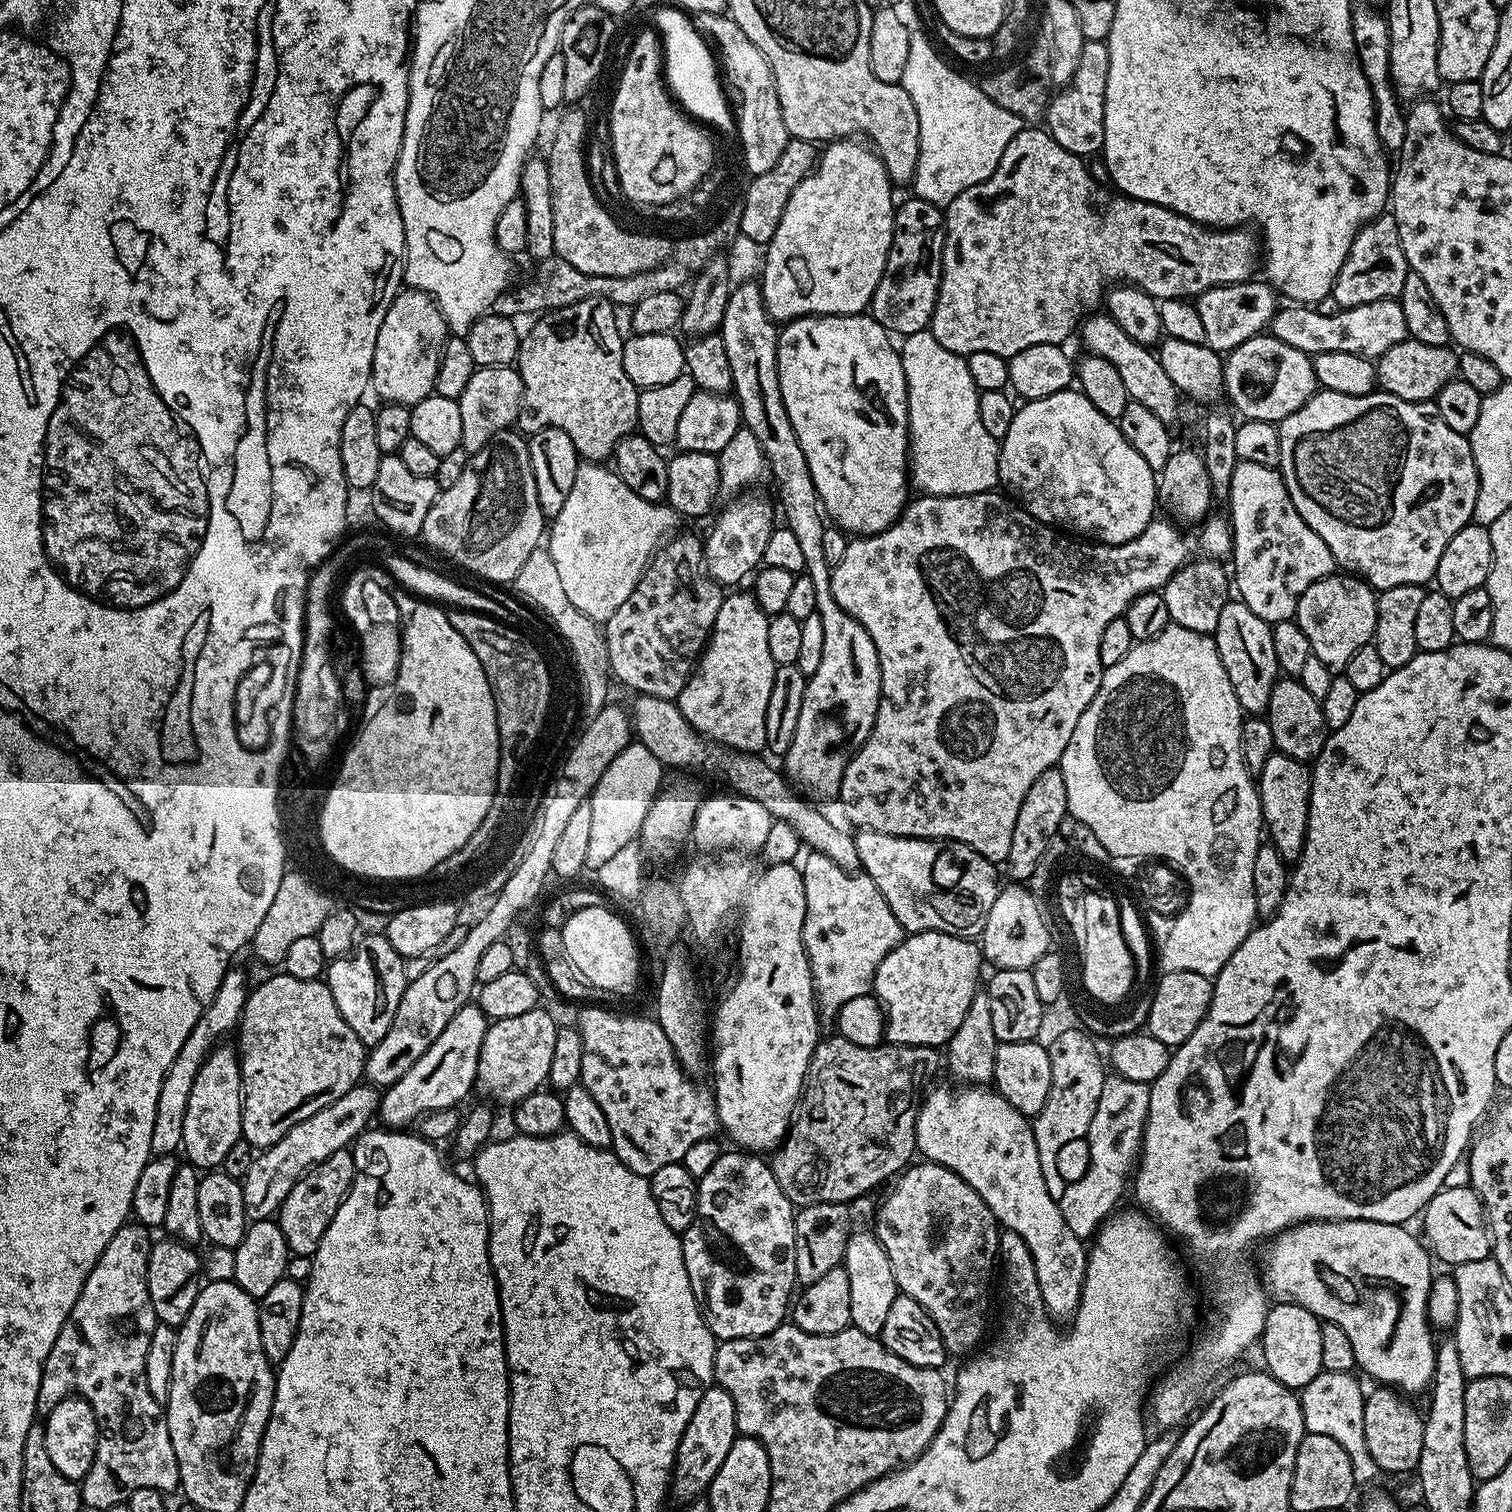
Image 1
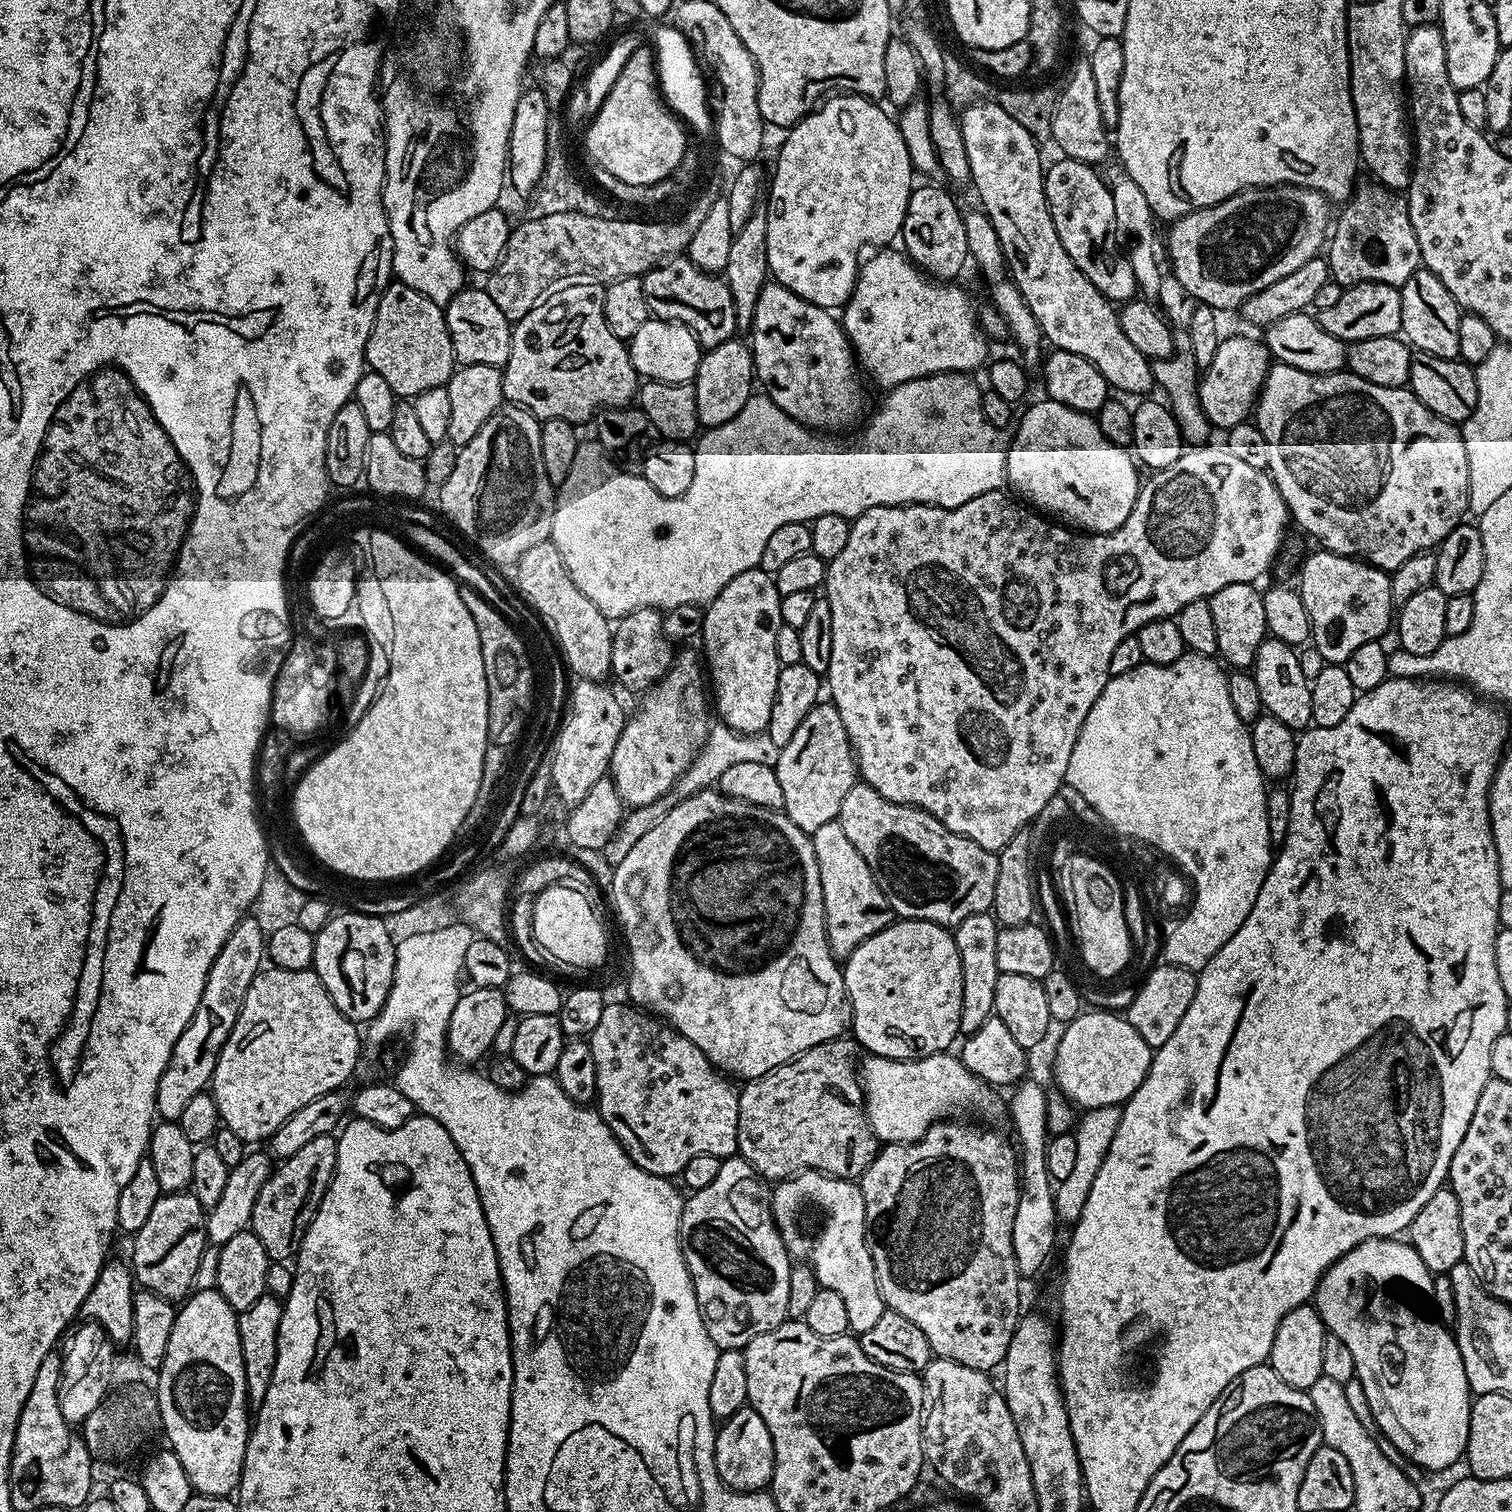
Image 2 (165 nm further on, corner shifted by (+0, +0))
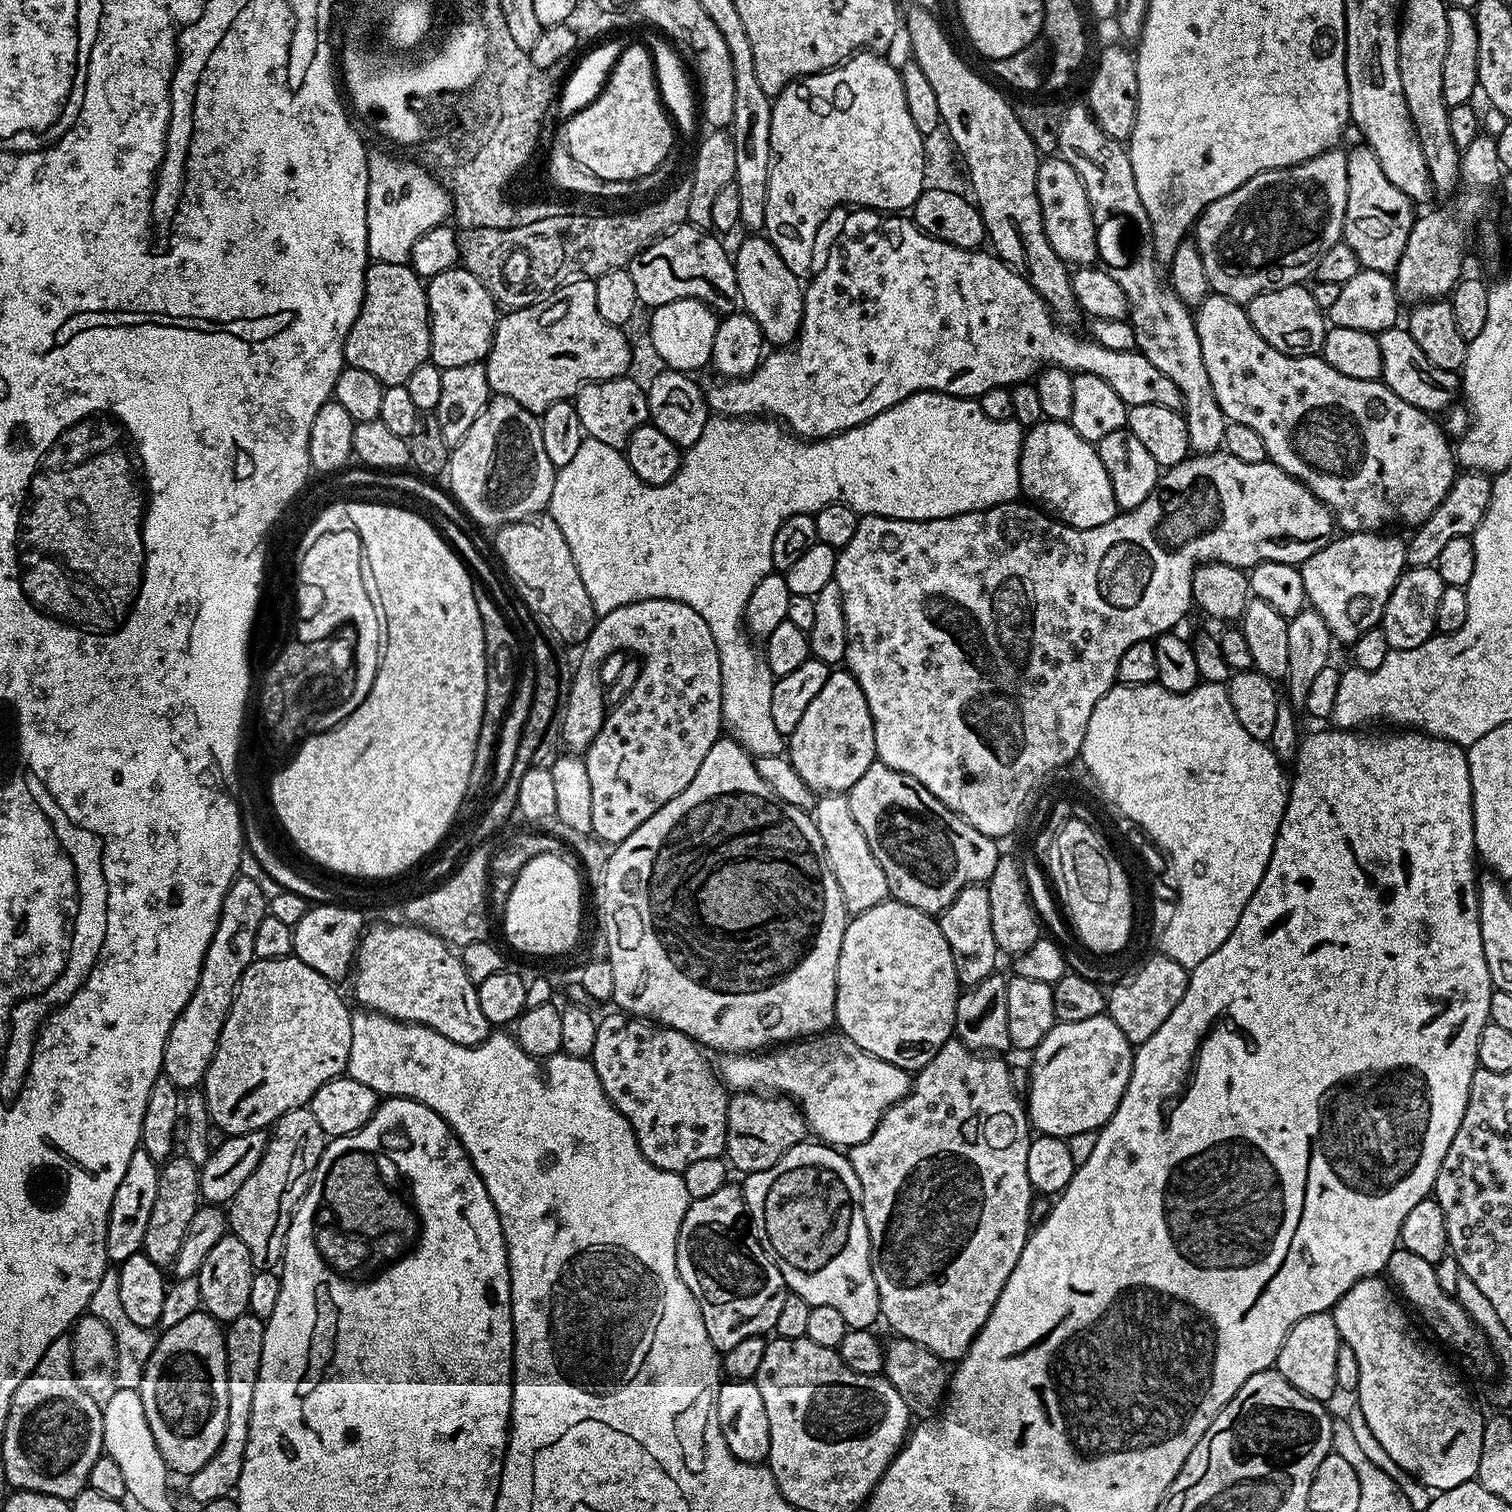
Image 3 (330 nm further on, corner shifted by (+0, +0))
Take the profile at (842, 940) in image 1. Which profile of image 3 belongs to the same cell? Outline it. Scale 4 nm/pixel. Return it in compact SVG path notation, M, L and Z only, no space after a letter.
M839 792L821 795L810 815L818 826L818 835L824 843L828 865L838 882L838 890L842 890L842 902L848 913L865 912L889 899L886 874L882 866L878 866L874 850L870 850L870 842L866 842L866 834L862 834L862 826L858 826L858 821L850 810L847 795Z

